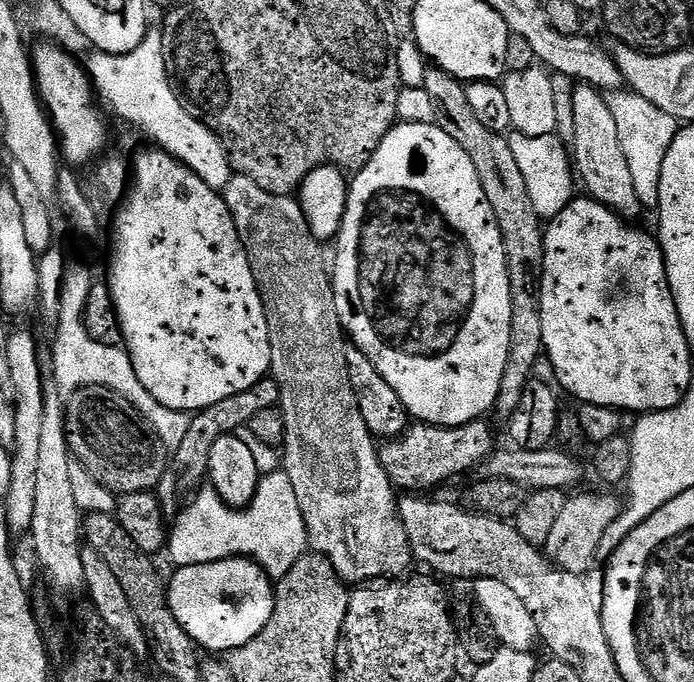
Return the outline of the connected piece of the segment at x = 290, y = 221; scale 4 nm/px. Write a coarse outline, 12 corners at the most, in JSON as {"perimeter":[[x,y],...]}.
{"perimeter":[[222,195],[264,303],[282,470],[352,586],[414,564],[299,199]]}

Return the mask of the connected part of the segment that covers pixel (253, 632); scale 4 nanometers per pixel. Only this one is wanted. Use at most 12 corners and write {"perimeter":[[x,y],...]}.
{"perimeter":[[255,560],[176,568],[168,605],[208,654],[270,622]]}

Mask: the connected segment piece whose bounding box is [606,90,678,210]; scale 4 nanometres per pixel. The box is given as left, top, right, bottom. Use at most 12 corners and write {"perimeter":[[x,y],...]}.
{"perimeter":[[631,90],[607,93],[634,190],[660,207],[678,121]]}

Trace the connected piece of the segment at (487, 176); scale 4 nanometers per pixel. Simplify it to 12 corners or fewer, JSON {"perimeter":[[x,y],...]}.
{"perimeter":[[425,67],[436,124],[474,162],[510,274],[510,354],[511,420],[545,355],[544,230],[508,136],[461,81]]}

